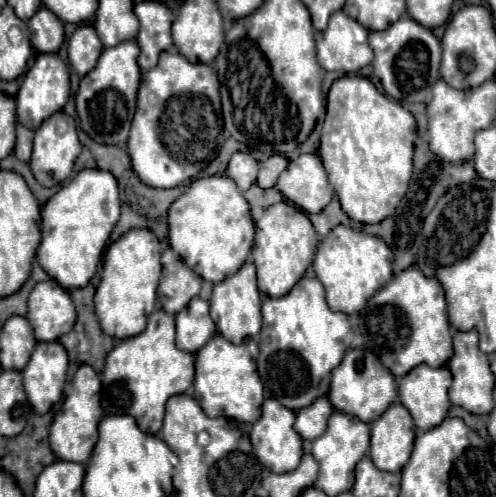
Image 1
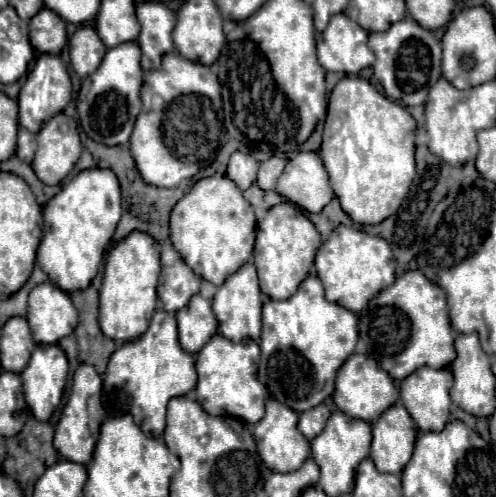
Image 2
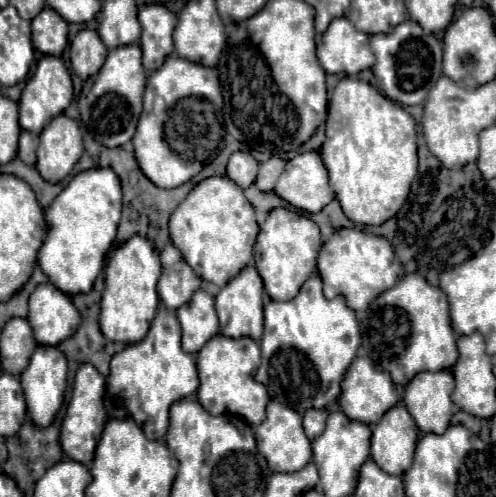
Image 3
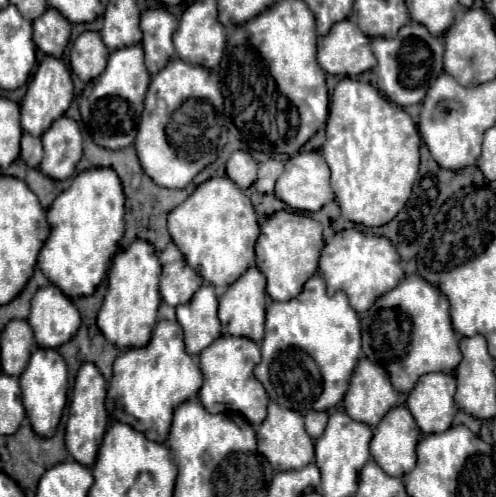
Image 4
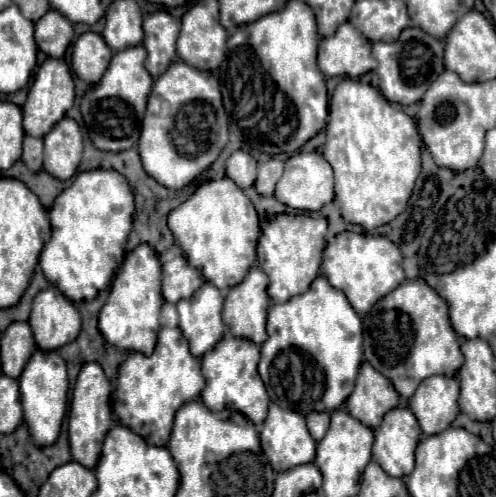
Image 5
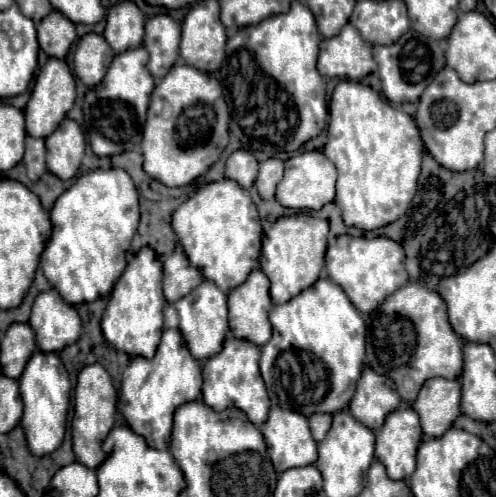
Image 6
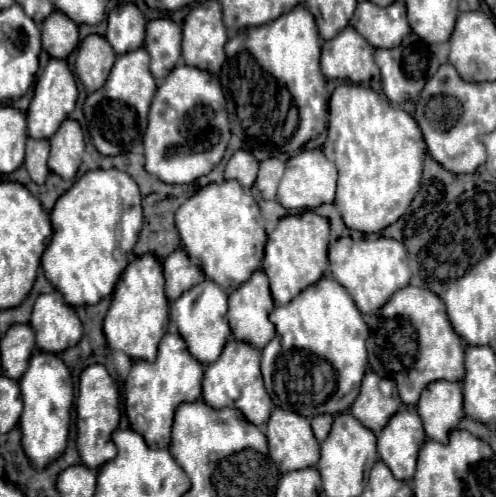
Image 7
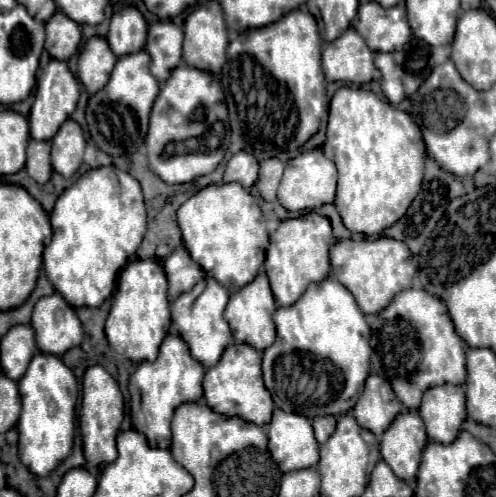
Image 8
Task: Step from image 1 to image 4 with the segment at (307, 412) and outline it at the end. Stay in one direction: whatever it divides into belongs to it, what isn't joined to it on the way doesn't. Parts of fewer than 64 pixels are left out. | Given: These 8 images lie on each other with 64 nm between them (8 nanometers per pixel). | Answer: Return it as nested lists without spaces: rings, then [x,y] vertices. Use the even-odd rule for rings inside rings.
[[[308,412],[306,414],[306,432],[316,440],[324,434],[328,422],[328,412]]]

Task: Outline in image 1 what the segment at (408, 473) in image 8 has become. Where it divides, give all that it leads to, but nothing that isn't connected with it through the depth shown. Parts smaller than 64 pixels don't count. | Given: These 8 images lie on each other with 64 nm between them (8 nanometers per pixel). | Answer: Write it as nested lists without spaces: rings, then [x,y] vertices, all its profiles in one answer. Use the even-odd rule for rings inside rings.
[[[392,404],[372,422],[370,458],[384,472],[400,472],[412,454],[414,422],[402,404]]]

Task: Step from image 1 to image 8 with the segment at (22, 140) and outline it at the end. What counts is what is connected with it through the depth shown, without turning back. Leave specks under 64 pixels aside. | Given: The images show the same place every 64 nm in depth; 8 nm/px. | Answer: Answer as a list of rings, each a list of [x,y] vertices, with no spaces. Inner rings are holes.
[[[30,140],[28,144],[28,160],[26,160],[28,174],[44,184],[52,176],[52,164],[50,164],[50,142],[38,142]]]

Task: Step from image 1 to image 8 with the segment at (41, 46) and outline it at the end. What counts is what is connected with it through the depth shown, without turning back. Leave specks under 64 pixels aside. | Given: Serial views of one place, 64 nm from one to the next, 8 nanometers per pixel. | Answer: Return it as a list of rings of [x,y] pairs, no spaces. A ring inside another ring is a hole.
[[[56,12],[48,22],[46,22],[46,50],[56,58],[56,60],[68,60],[74,56],[82,40],[80,24],[74,20],[68,20],[64,12]]]

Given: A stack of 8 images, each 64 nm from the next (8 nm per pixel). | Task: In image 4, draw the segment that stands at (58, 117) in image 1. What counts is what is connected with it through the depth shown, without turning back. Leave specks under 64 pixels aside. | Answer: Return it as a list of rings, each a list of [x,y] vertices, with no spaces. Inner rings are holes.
[[[62,116],[42,134],[44,158],[40,170],[54,178],[66,180],[82,158],[82,134],[76,120]]]

